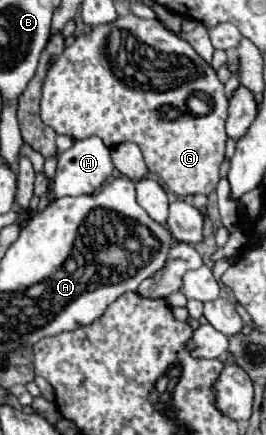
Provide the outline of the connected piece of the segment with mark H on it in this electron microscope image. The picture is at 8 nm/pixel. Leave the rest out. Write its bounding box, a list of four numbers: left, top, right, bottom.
[54,137,114,197]

